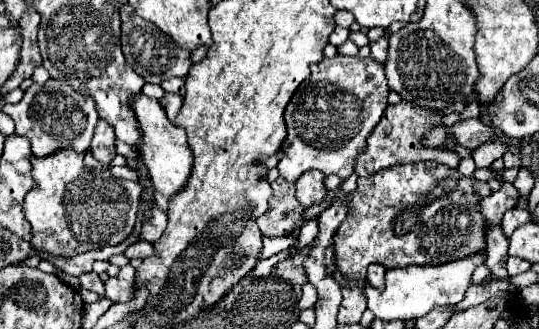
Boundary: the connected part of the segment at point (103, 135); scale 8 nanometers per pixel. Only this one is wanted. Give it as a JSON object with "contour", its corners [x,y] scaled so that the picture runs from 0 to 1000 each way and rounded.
{"contour":[[[184,362],[184,374],[176,380],[176,410],[169,422],[165,459],[180,489],[195,502],[202,502],[202,489],[213,477],[213,404],[199,368]]]}

